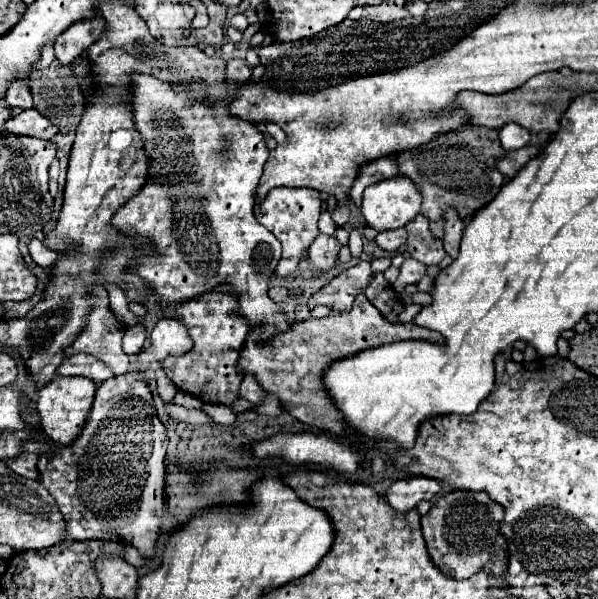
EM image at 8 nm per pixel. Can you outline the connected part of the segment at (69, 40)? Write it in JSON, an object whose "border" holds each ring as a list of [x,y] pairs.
{"border":[[[95,16],[85,22],[75,22],[75,26],[69,26],[57,40],[55,40],[55,56],[61,64],[71,64],[75,58],[79,58],[87,46],[91,46],[105,30],[103,18]]]}

